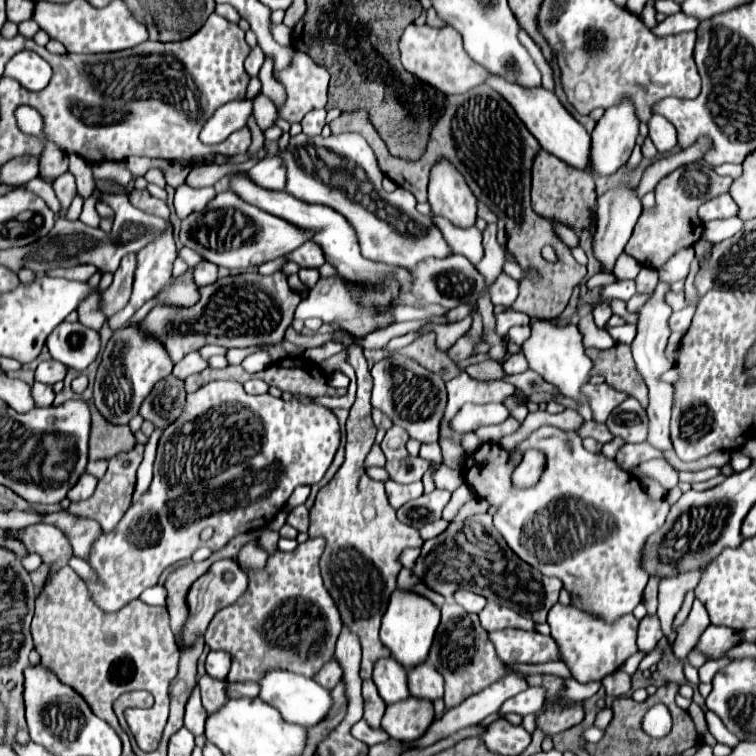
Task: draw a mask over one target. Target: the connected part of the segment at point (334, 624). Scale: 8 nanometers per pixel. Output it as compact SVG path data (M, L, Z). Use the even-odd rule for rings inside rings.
M310 538L306 540L304 544L298 544L298 548L290 554L286 552L276 552L274 556L268 558L268 564L264 570L260 572L248 572L246 574L250 576L250 584L248 584L248 592L244 592L244 596L228 606L228 608L222 608L220 612L216 612L216 616L210 620L208 624L208 630L206 630L206 644L210 646L210 650L226 650L232 654L232 668L228 672L228 682L260 682L268 672L272 670L290 670L290 672L296 672L296 674L302 674L302 676L308 676L308 678L314 678L316 672L334 656L334 644L336 644L336 638L340 634L340 628L342 628L342 620L340 620L340 614L338 614L338 608L330 596L330 592L326 590L324 582L322 582L322 574L320 574L320 556L326 548L326 540L324 538Z

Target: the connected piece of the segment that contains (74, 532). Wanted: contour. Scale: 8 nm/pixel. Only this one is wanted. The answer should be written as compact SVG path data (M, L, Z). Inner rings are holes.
M66 510L52 512L52 514L28 514L26 518L28 518L28 522L22 522L22 526L44 522L44 524L52 524L52 526L60 528L62 532L66 532L72 542L74 556L78 556L86 562L88 562L88 554L90 554L92 544L102 534L102 528L100 528L100 524L96 524L96 520L70 516Z

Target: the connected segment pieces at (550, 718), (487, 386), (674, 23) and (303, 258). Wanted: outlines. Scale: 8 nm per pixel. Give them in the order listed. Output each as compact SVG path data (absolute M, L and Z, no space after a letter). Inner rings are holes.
M524 674L528 686L542 686L546 690L546 708L536 714L536 726L546 734L544 744L552 744L552 738L574 724L584 720L584 706L580 702L560 696L564 680L554 674Z
M466 372L456 376L454 380L448 380L446 388L448 388L448 406L446 406L444 418L440 422L440 436L452 440L458 446L462 446L464 436L458 436L458 432L452 430L450 422L464 404L468 404L468 402L470 404L502 402L508 394L512 394L512 384L506 384L506 382L480 382L480 380L470 378Z
M684 12L672 14L668 16L664 22L660 22L652 32L656 32L656 36L666 36L666 34L680 34L680 32L692 32L700 26L700 18L694 20L694 16L684 16Z
M304 242L300 248L296 248L294 252L288 252L284 258L290 262L296 262L302 268L320 268L326 262L324 254L320 252L320 246L312 242Z

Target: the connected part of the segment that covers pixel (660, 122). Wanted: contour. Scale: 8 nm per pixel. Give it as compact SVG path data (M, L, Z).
M654 114L648 122L650 126L650 138L658 152L670 152L676 146L676 128L660 114Z

